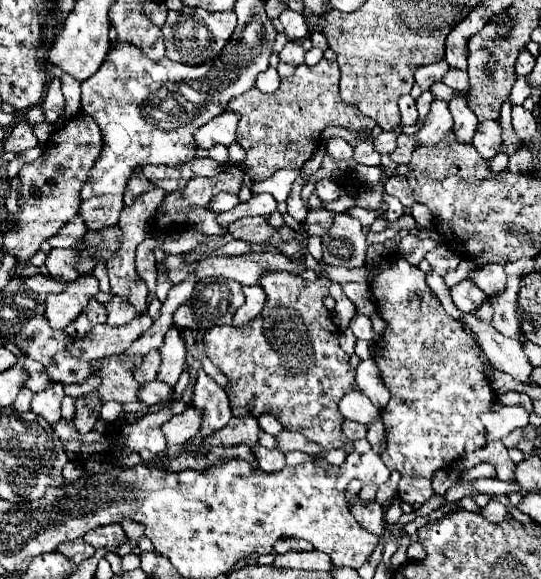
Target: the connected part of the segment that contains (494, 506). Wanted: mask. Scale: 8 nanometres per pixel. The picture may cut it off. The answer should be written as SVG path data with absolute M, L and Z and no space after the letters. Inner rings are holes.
M490 501L486 507L480 509L480 515L484 515L490 521L504 521L504 519L512 519L510 511L506 505L502 505L500 501Z

